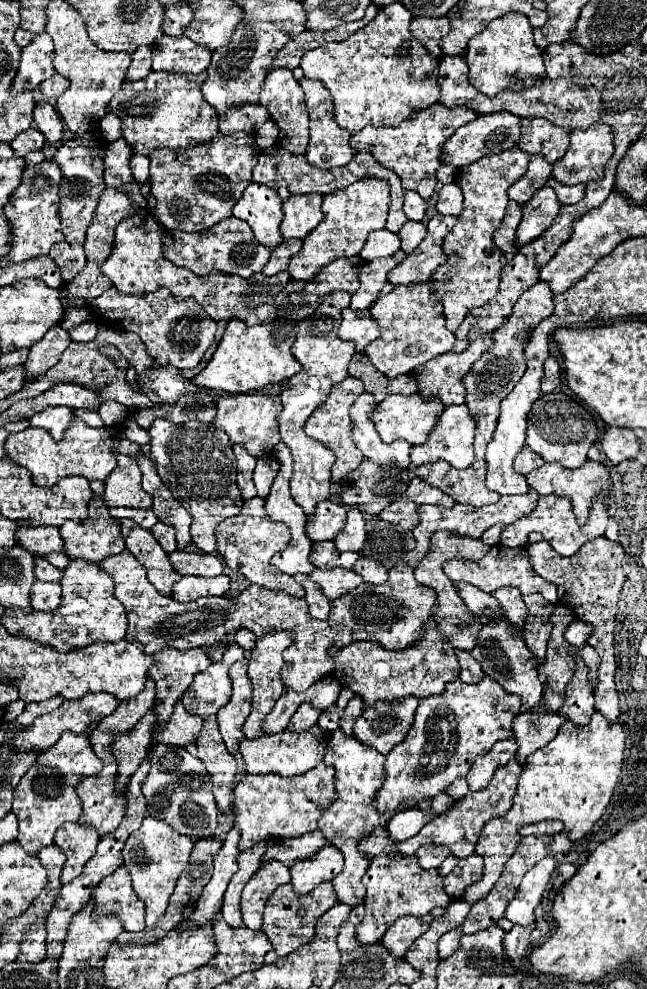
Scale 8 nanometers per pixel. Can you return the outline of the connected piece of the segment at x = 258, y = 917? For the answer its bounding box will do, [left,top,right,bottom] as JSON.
[241,861,289,929]

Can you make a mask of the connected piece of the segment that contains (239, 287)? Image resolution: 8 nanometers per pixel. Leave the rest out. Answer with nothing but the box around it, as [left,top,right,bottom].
[101,207,291,327]

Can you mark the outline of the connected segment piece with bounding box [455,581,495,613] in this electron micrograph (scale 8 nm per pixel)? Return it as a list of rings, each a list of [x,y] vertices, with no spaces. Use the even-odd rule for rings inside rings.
[[[455,581],[455,585],[459,587],[459,593],[461,593],[465,605],[471,609],[471,613],[479,613],[479,609],[485,609],[485,607],[495,609],[495,601],[491,601],[491,595],[487,595],[487,593],[475,589],[473,585],[467,585],[467,583]]]

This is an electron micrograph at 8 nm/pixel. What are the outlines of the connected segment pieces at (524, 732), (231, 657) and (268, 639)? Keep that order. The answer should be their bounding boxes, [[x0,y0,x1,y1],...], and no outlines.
[[513,703,565,757],[181,643,245,717],[243,631,293,739]]

